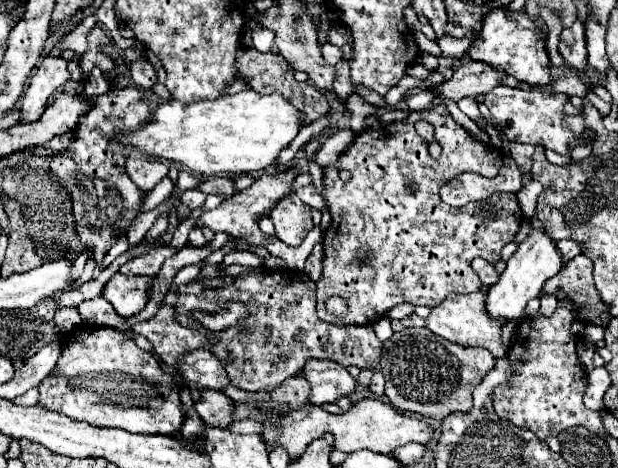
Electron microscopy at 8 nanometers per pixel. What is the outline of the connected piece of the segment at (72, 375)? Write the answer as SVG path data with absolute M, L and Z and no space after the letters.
M94 326L86 330L88 334L82 338L82 342L76 342L72 338L66 340L62 354L58 358L56 372L50 374L40 386L40 402L38 406L66 414L70 418L76 418L80 422L88 422L92 426L102 428L122 428L132 434L172 434L172 430L178 430L184 422L182 416L182 402L180 402L180 384L182 378L172 378L166 374L158 360L150 354L140 350L132 338L104 326Z

